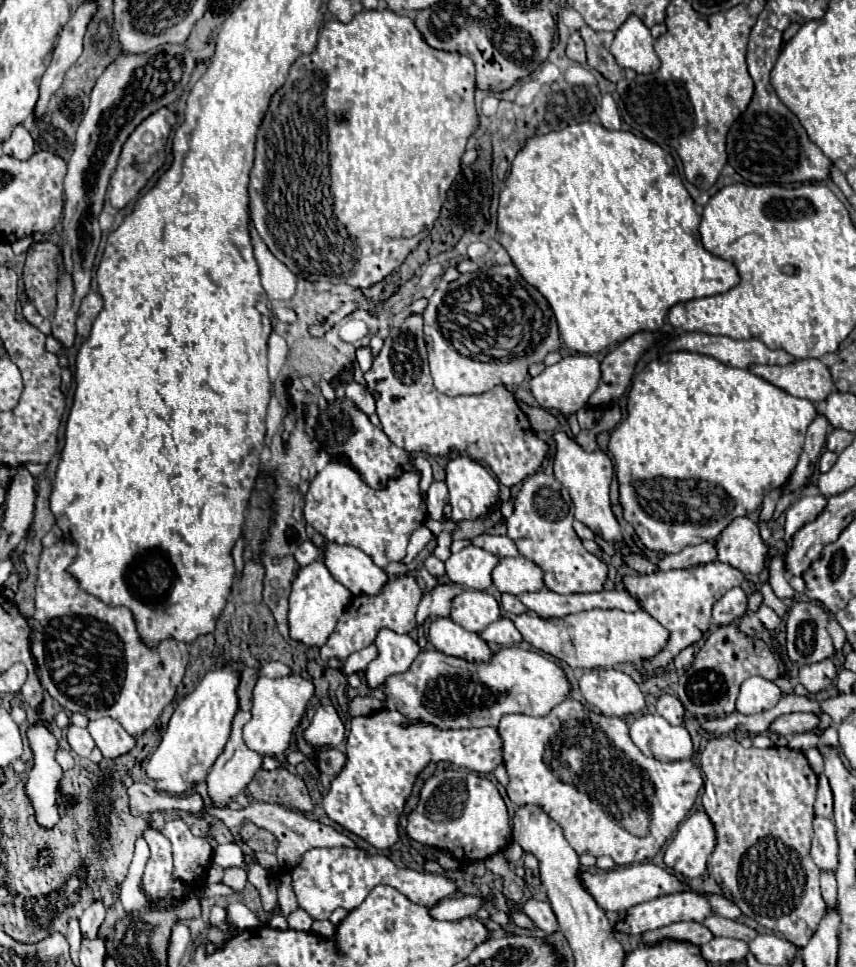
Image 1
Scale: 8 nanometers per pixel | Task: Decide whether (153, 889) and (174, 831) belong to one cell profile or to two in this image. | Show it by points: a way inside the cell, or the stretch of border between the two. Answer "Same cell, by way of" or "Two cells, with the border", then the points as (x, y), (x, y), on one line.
Two cells, with the border (159, 830), (171, 842), (173, 854), (173, 877), (175, 879), (178, 879), (179, 883), (181, 883), (183, 886)

